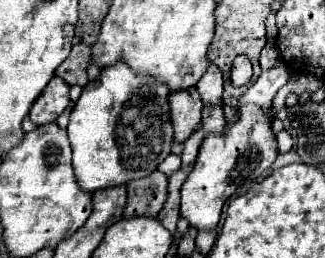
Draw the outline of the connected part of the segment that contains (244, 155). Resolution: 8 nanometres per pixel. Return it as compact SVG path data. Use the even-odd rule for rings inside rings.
M280 63L274 69L262 71L258 81L248 87L236 105L238 119L234 123L226 121L224 133L208 133L200 143L196 165L182 185L182 205L180 215L196 229L212 229L218 225L224 201L232 197L240 185L252 185L264 171L274 163L278 155L276 135L272 133L272 99L276 91L290 79L288 69Z

